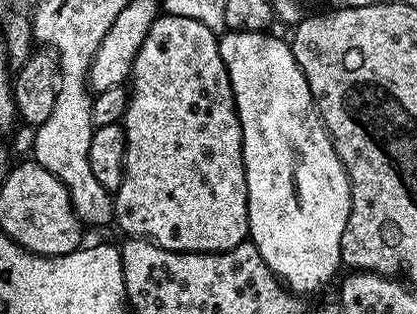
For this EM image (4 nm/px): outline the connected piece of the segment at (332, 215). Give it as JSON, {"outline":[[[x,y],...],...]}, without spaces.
{"outline":[[[225,31],[219,37],[220,53],[232,83],[236,113],[242,126],[250,243],[262,254],[273,274],[280,277],[285,288],[305,294],[326,287],[328,279],[342,268],[340,243],[342,230],[346,230],[350,218],[352,187],[320,111],[316,109],[310,86],[294,58],[291,43],[268,35],[267,31]]]}

